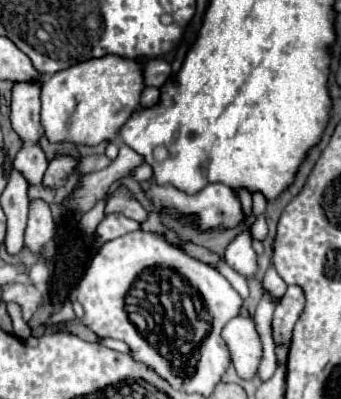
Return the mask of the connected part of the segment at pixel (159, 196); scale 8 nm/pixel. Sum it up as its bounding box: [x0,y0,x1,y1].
[147,183,243,231]

